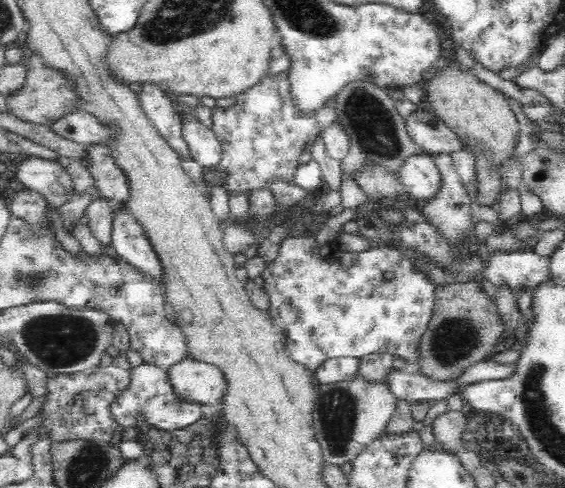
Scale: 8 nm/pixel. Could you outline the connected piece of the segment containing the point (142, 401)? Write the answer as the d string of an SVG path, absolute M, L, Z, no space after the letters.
M139 364L130 370L128 387L119 393L109 405L113 420L123 428L136 428L144 432L146 428L175 431L187 428L201 418L199 403L183 400L173 393L171 384L167 384L168 371L155 364Z

